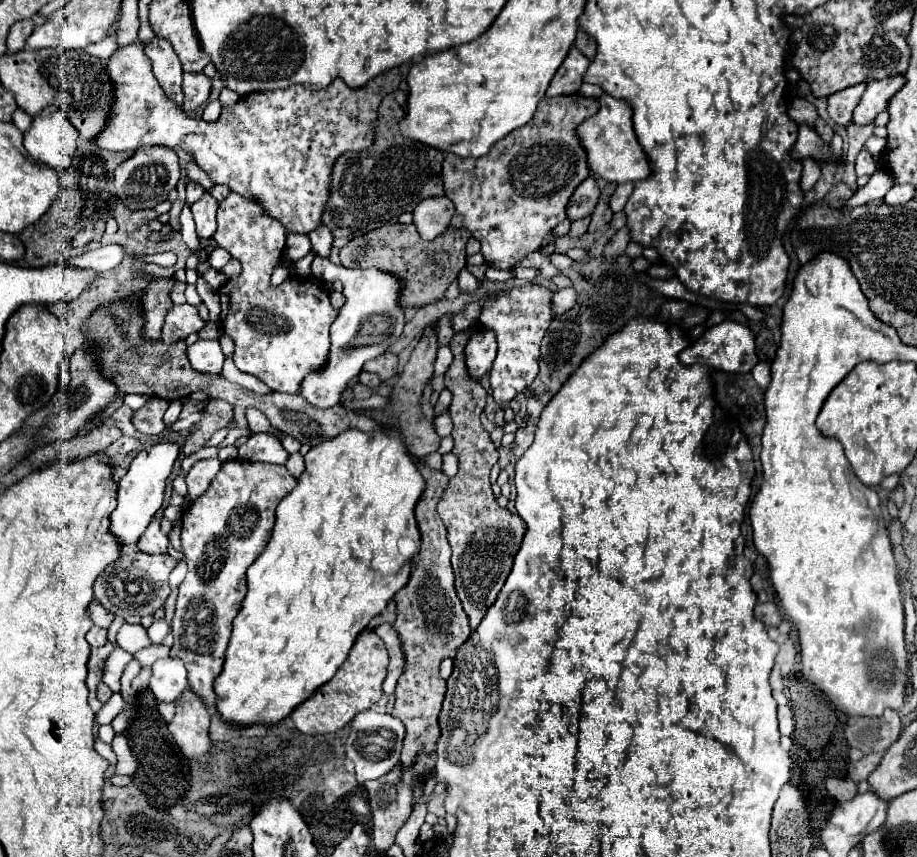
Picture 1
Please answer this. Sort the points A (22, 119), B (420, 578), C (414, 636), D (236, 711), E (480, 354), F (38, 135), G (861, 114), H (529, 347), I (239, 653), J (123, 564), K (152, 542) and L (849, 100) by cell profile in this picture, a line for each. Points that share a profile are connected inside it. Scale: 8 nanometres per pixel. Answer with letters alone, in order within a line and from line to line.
A
B C
D I
E
F
G
H
J
K
L

